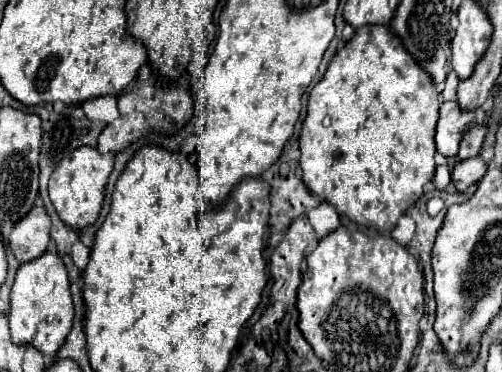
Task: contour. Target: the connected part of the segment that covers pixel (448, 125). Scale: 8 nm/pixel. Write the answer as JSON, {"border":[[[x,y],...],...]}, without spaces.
{"border":[[[452,101],[442,103],[440,119],[436,127],[436,149],[446,157],[456,155],[458,153],[456,149],[460,145],[464,131],[468,131],[476,123],[482,123],[484,119],[486,119],[486,113],[482,109],[462,111],[458,103],[452,103]]]}

